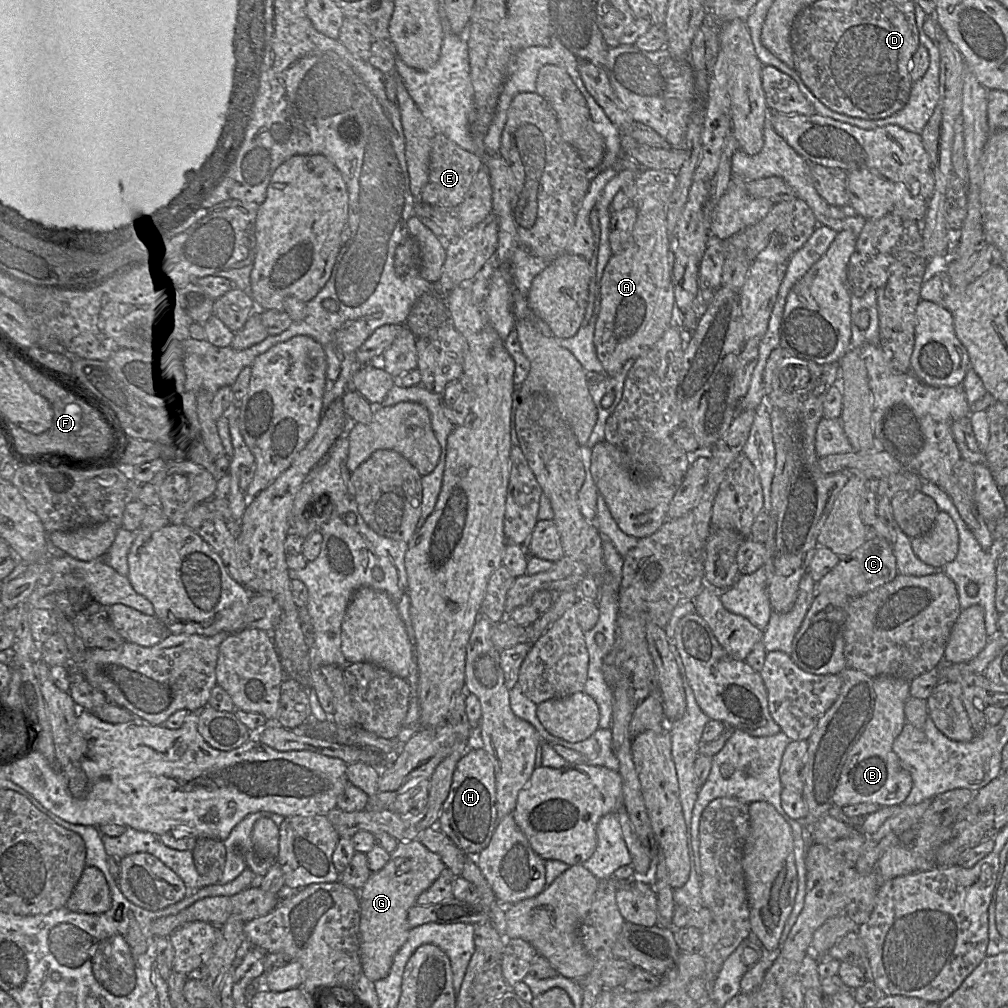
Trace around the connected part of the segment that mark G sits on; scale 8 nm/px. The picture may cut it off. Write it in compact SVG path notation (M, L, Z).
M418 839L399 842L390 859L377 872L372 872L359 891L360 961L362 973L372 982L387 976L393 958L408 938L408 910L417 897L437 879L445 864Z

